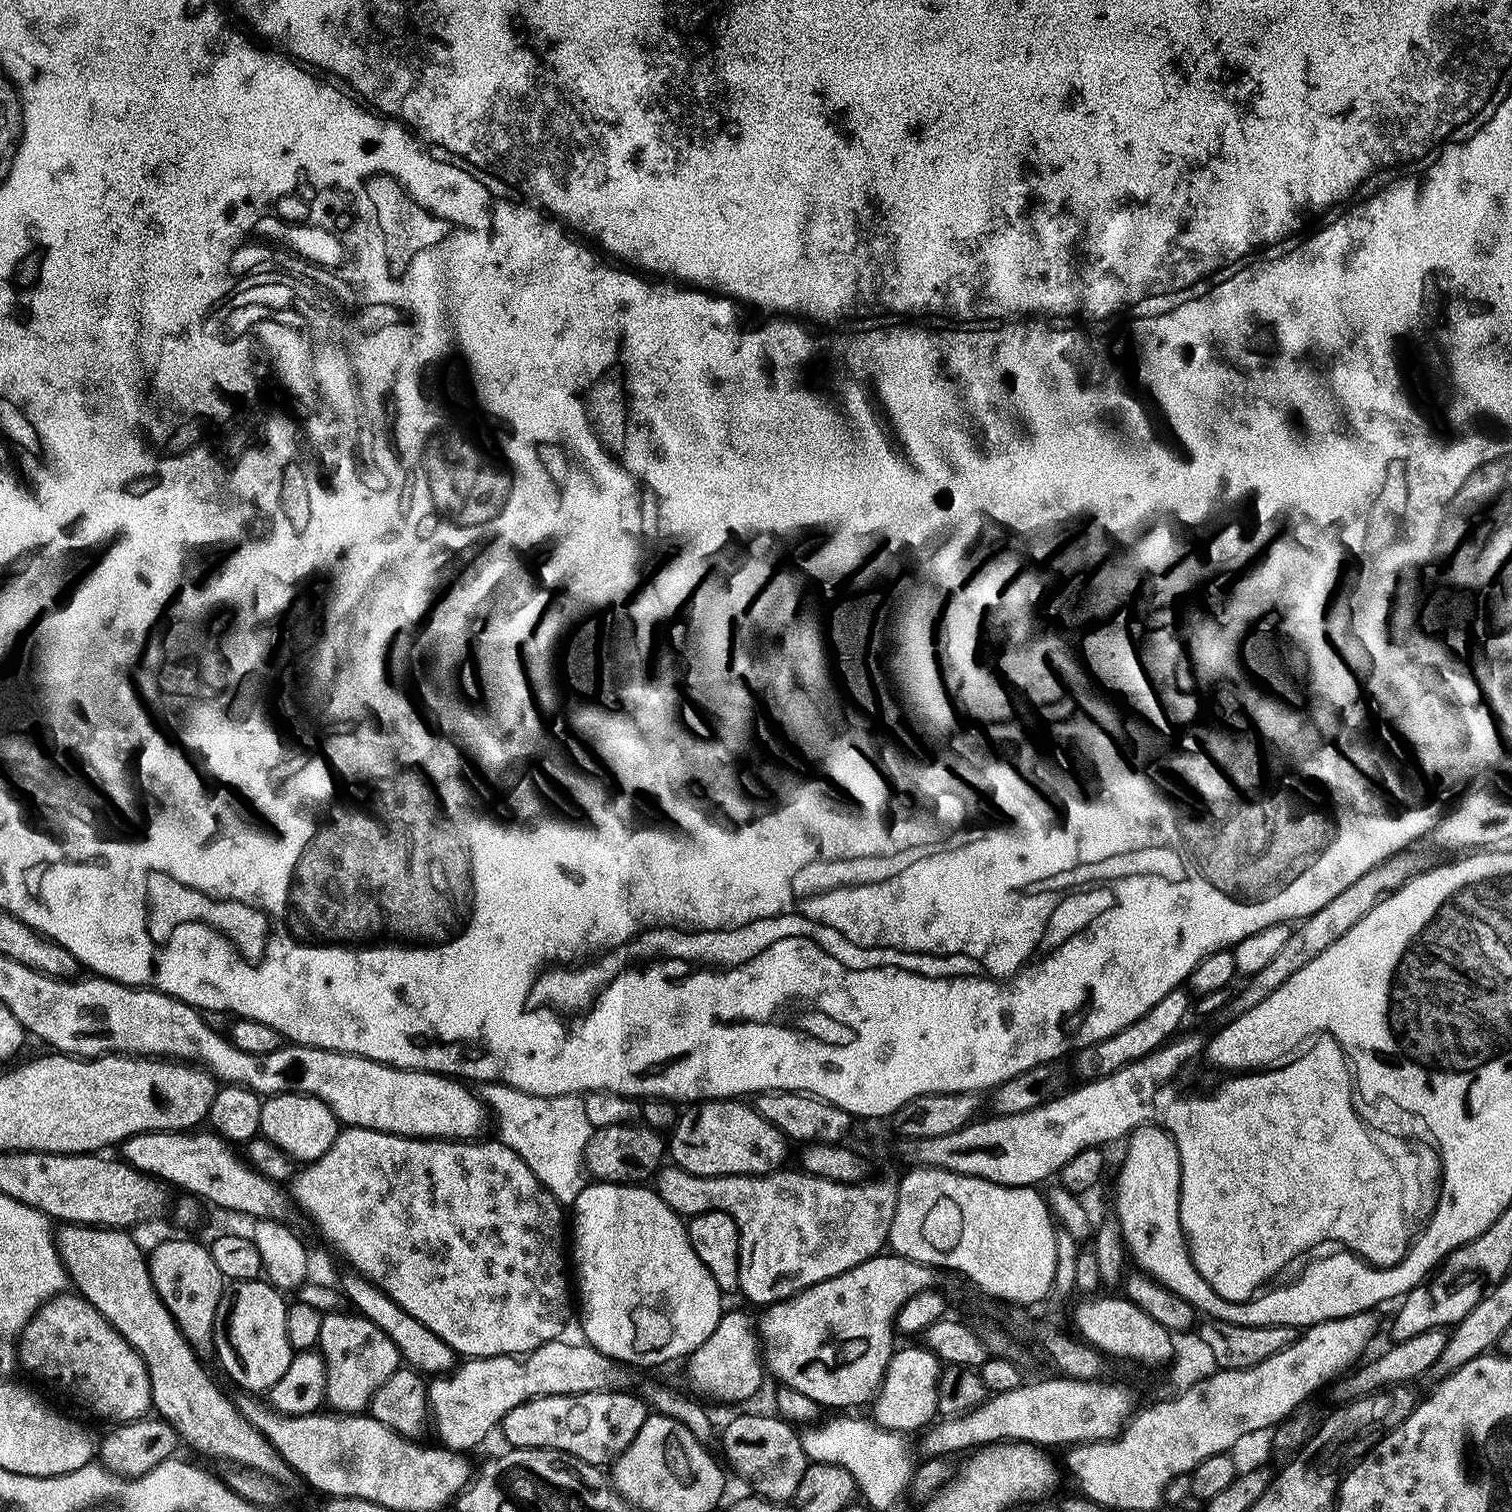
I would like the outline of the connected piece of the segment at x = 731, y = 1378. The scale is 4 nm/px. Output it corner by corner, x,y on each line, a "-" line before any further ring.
725,1311
706,1342
686,1357
688,1384
697,1397
721,1400
730,1404
734,1400
748,1400
760,1388
766,1369
758,1355
758,1332
754,1320
744,1312

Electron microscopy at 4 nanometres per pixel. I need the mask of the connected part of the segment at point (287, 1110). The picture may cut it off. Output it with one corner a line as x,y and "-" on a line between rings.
283,1092
267,1097
262,1103
260,1136
274,1142
274,1146
294,1162
311,1162
322,1158
322,1154
326,1154
330,1146
334,1146
334,1138
341,1130
342,1125
330,1106
313,1096
301,1092

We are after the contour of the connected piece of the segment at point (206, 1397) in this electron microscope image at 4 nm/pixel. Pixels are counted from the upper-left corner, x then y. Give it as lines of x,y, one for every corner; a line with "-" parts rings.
61,1223
54,1232
56,1252
60,1256
60,1261
64,1263
64,1270
68,1274
71,1287
84,1299
89,1300
108,1319
112,1329
144,1359
150,1378
152,1408
155,1415
172,1426
184,1444
188,1443
194,1451
201,1452
204,1456
213,1456
216,1460
229,1460
227,1462
229,1465
247,1468
251,1472
269,1476
276,1482
283,1481
283,1476
289,1475
290,1472
288,1465
271,1444
240,1415
237,1405
226,1400
225,1394
216,1388
208,1377
200,1365
201,1357
182,1335
176,1320
160,1301
160,1296
152,1284
146,1252
136,1245
132,1234
131,1231
119,1228

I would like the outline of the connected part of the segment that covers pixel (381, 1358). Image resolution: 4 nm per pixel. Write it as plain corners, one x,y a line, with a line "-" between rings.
337,1310
325,1312
322,1315
322,1330
318,1330
318,1353
325,1364
325,1392
324,1399
327,1407
336,1414
360,1414
371,1405
372,1395
387,1382
395,1372
401,1371
402,1361
400,1351
390,1338
372,1320
365,1316
353,1314
351,1311

